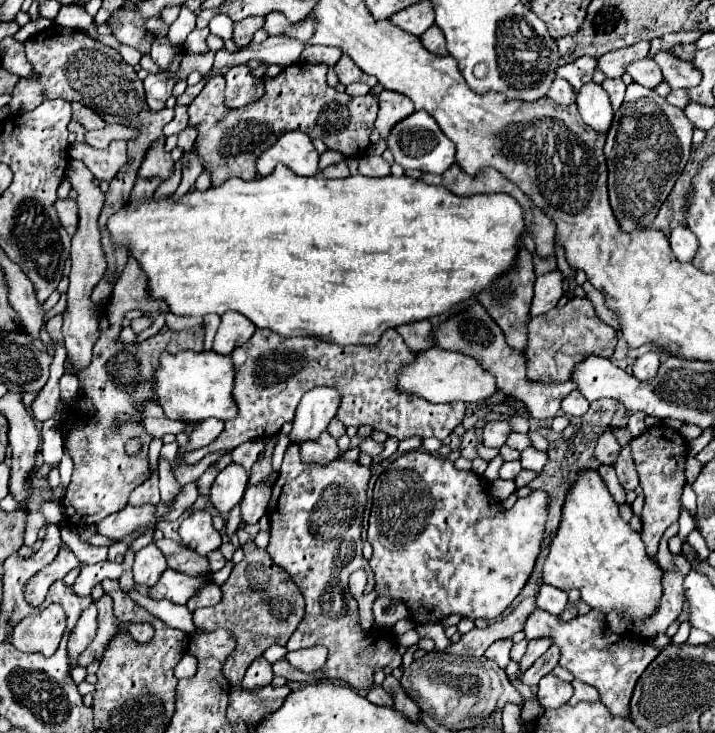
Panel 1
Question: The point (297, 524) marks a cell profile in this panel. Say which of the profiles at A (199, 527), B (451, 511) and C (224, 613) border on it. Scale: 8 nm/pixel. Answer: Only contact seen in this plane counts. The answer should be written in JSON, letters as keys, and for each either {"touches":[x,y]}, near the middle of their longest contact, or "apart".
{"A":"apart","B":{"touches":[372,573]},"C":{"touches":[298,589]}}

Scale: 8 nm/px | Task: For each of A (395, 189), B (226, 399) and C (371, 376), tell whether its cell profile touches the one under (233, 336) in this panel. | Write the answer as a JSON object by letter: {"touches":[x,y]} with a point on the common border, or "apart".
{"A":{"touches":[241,314]},"B":{"touches":[219,353]},"C":{"touches":[243,343]}}

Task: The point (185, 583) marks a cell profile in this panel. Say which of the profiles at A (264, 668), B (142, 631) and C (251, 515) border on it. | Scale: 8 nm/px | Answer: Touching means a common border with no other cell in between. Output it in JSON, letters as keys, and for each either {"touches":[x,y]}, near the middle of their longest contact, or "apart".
{"A":"apart","B":"apart","C":"apart"}

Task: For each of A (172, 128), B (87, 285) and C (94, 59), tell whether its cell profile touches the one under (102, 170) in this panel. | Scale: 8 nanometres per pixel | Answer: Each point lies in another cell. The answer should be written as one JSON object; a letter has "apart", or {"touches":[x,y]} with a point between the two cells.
{"A":"apart","B":{"touches":[86,167]},"C":{"touches":[125,163]}}

